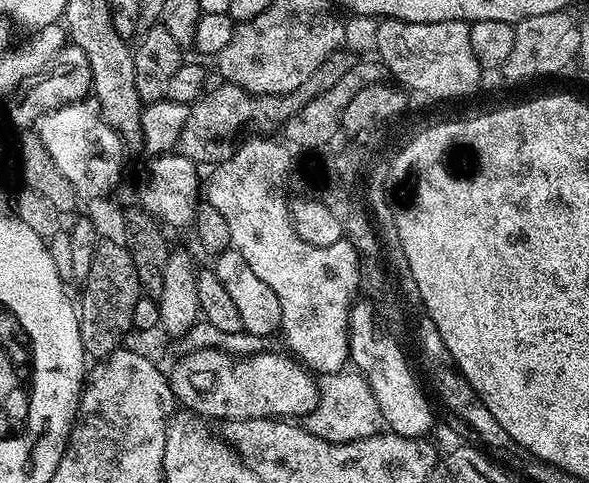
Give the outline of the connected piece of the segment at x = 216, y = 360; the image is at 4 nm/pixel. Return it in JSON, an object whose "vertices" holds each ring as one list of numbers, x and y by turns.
{"vertices":[[208,349,180,354,167,371,168,385,177,403,181,402,185,411,205,420,224,418,278,418,281,420,299,419,299,414,308,416,317,406,317,379,295,357,284,354,266,354,257,352,248,357,239,357,224,350]]}

